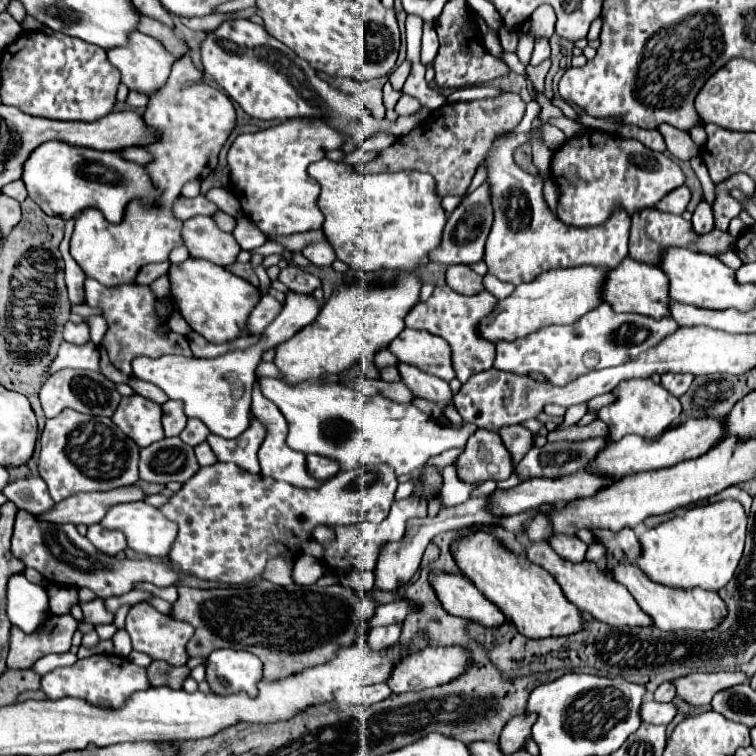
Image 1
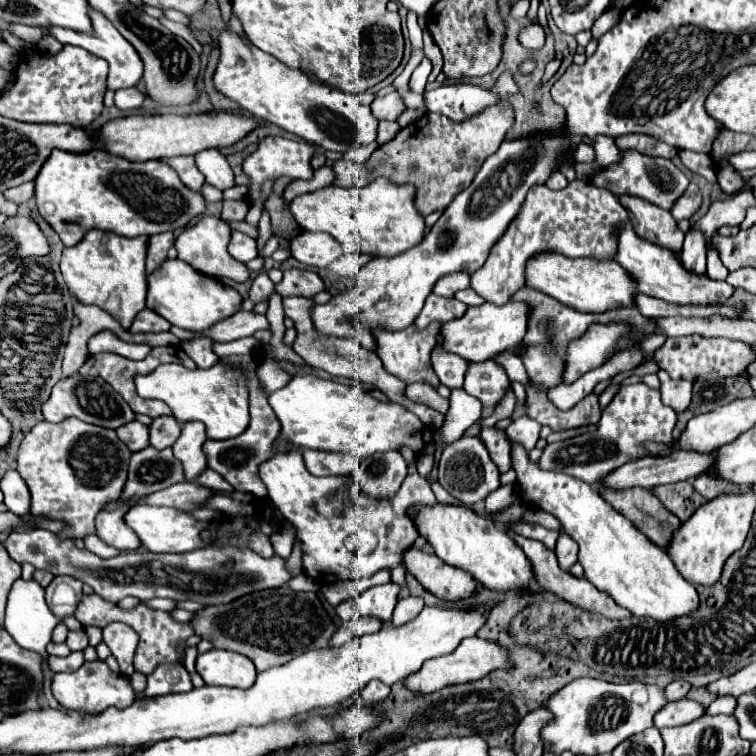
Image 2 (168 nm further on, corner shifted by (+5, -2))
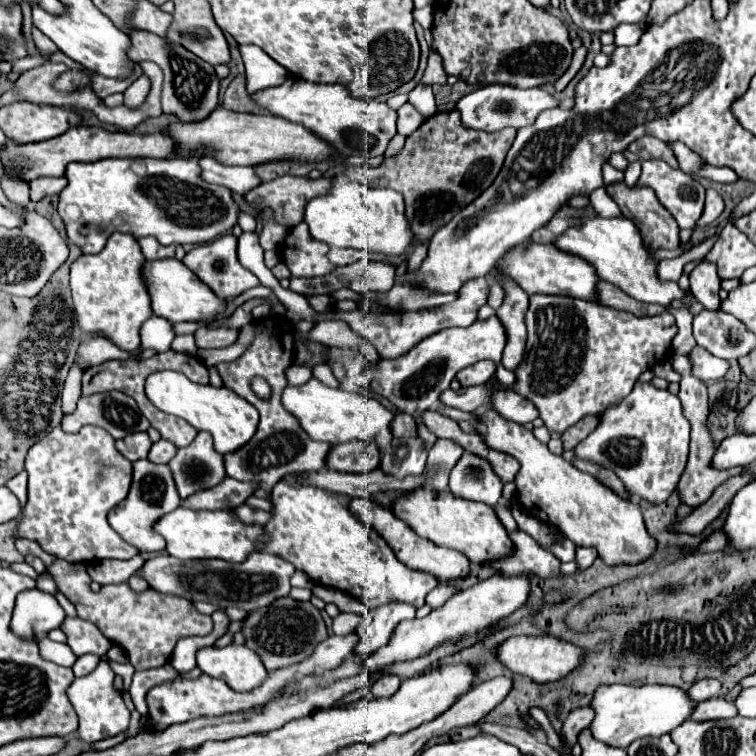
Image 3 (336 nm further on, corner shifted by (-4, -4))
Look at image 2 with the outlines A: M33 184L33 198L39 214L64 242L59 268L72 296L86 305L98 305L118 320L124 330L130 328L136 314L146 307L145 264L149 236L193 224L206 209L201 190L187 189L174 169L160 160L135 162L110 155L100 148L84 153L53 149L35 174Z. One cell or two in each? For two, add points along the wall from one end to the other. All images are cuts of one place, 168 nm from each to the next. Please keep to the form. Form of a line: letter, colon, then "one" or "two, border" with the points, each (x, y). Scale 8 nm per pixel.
A: two, border (148, 236), (140, 234), (130, 237), (112, 231), (91, 228), (77, 242), (65, 246)

